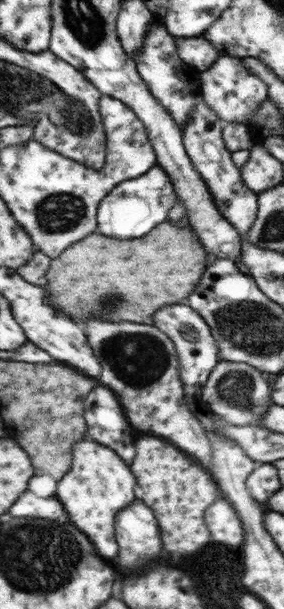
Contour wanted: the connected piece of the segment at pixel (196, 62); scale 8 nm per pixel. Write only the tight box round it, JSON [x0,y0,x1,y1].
[175,36,219,72]

